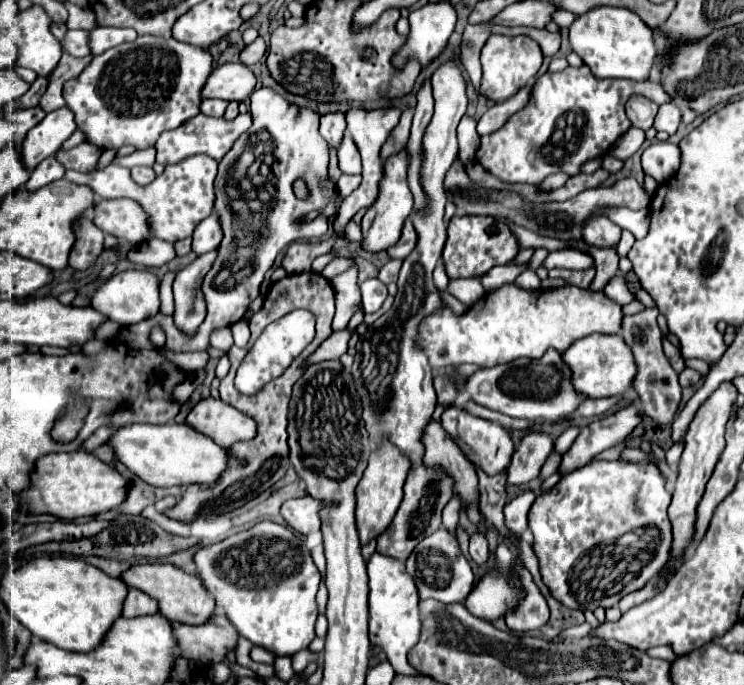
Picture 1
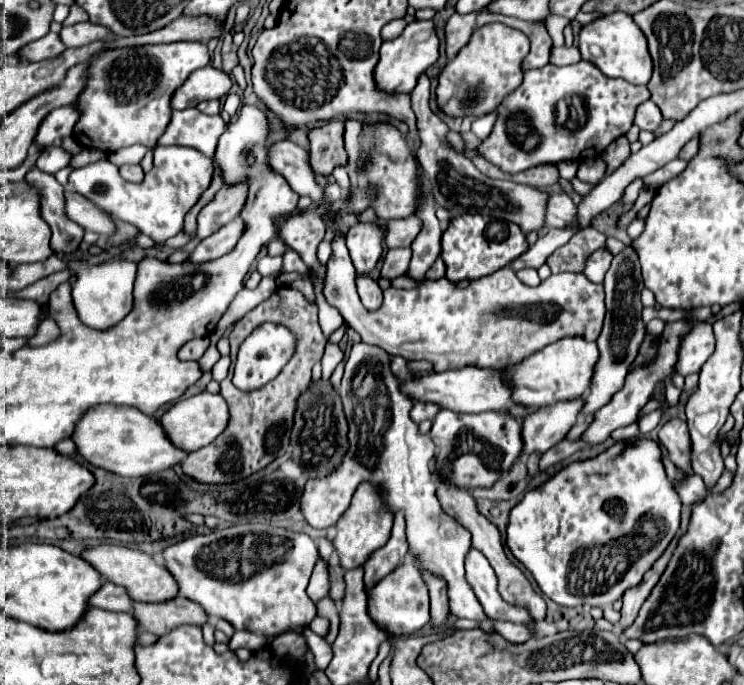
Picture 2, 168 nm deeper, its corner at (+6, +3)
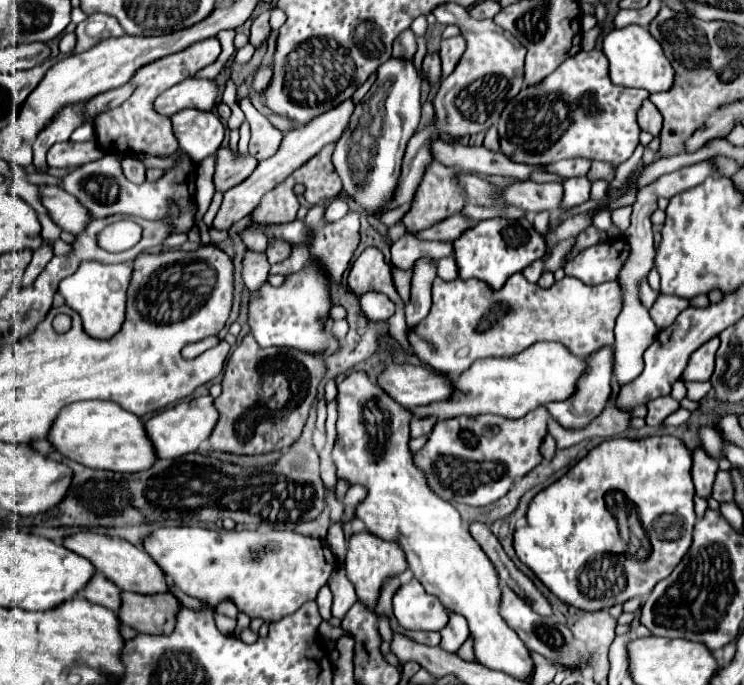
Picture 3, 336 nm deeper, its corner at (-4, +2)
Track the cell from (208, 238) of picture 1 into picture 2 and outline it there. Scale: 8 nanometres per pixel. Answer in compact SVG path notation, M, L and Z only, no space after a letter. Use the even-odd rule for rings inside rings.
M237 182L223 186L215 198L199 212L197 218L197 238L207 238L213 232L217 232L221 226L225 226L229 220L237 218L237 214L243 210L245 200L249 192L249 182Z

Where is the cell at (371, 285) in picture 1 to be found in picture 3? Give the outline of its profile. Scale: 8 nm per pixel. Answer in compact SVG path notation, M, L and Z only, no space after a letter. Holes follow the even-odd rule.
M369 291L369 293L361 295L361 309L363 309L365 317L371 321L389 319L395 313L393 301L387 295L377 293L377 291Z

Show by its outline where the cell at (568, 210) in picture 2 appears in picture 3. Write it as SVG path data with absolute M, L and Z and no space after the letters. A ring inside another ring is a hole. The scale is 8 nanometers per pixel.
M523 181L507 187L503 191L503 199L525 211L525 217L529 219L541 211L559 209L563 203L563 185Z

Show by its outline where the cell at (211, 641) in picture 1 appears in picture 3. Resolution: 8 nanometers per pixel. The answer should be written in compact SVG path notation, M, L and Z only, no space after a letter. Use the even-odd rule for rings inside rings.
M123 593L119 619L141 633L169 635L175 629L179 609L181 603L173 593L159 595Z

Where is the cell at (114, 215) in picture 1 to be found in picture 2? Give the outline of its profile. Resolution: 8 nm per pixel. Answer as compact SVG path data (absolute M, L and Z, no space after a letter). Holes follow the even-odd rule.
M65 192L65 214L83 230L89 230L101 236L109 236L115 232L115 224L109 218L109 214L95 208L93 202L85 200L77 192Z

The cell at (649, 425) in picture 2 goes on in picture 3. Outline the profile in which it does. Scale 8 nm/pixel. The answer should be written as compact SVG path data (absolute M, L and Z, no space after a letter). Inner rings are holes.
M679 407L675 413L671 413L669 417L665 417L665 421L663 421L663 425L665 427L677 427L677 425L683 425L687 419L689 419L689 411L687 409L683 409L683 407Z

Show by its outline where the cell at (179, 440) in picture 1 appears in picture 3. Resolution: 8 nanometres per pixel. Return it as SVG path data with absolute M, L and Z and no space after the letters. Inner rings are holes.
M79 401L63 407L49 433L49 441L65 457L93 469L139 473L147 471L159 459L145 423L113 401Z

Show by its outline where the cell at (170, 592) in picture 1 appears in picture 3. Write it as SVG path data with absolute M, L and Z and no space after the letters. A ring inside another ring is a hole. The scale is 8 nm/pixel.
M83 531L83 533L67 537L63 541L63 545L67 549L71 549L73 553L89 559L99 573L103 573L109 581L113 581L123 591L133 591L133 593L141 593L141 595L155 595L155 593L169 591L169 581L167 581L167 575L163 573L163 569L159 569L159 565L149 557L149 553L145 553L145 549L131 545L125 539Z

